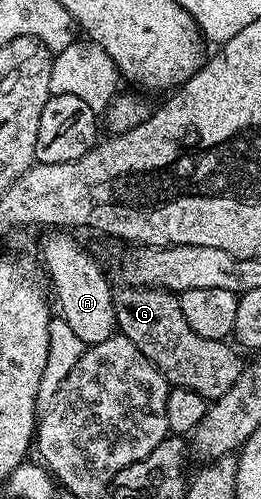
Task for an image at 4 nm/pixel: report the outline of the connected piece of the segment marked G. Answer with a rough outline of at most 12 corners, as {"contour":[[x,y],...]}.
{"contour":[[133,286],[117,331],[171,386],[216,402],[242,377],[226,340],[200,338],[178,296]]}

